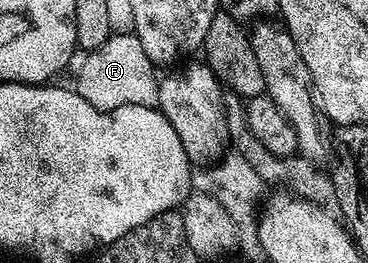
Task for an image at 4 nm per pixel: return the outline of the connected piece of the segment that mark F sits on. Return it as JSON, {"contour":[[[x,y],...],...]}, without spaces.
{"contour":[[[133,33],[112,34],[105,44],[84,57],[74,90],[94,109],[110,112],[121,105],[153,105],[157,101],[159,79],[155,65],[144,54],[143,46]]]}

